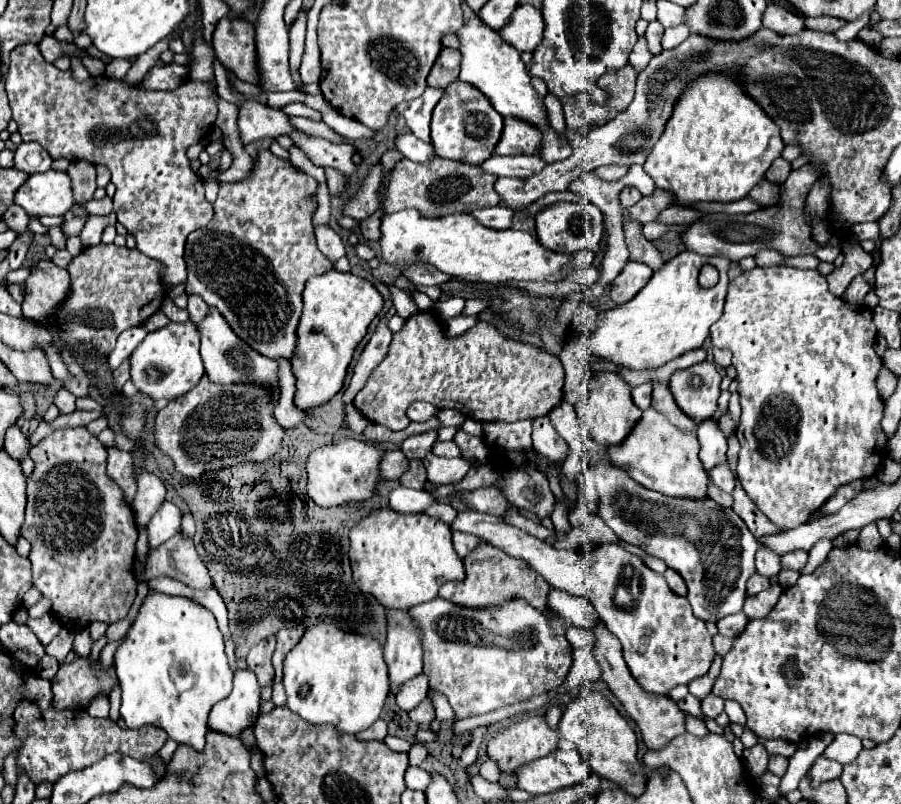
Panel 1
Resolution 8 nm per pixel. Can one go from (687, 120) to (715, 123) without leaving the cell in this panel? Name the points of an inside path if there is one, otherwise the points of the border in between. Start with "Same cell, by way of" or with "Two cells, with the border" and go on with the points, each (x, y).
Same cell, by way of (700, 122)

